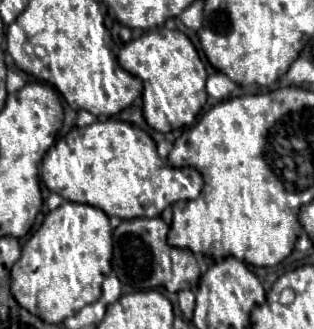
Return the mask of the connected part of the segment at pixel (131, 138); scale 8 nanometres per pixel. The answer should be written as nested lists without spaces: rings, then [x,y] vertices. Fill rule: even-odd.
[[[120,120],[94,122],[84,128],[74,126],[70,134],[48,150],[40,172],[50,192],[70,202],[96,206],[108,216],[122,220],[160,216],[166,206],[178,200],[192,200],[202,190],[202,178],[194,168],[172,168],[158,156],[148,132]]]

